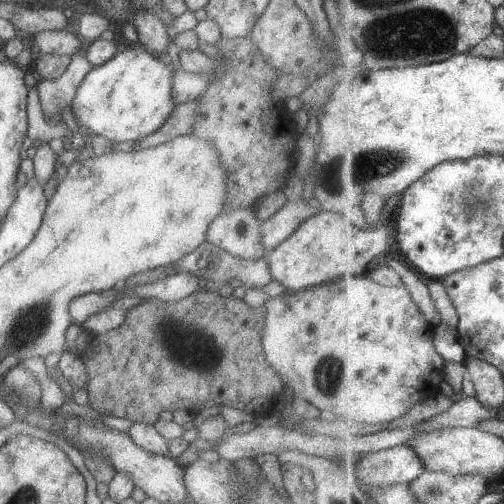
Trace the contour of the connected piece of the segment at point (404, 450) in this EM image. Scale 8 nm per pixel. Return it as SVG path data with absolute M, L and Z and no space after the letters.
M407 445L367 453L354 464L354 470L364 484L373 486L413 483L427 471L417 452Z

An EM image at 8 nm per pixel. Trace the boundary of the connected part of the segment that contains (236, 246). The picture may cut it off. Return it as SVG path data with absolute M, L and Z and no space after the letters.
M251 208L220 213L209 222L205 237L209 244L241 260L253 261L266 256L261 246L261 220Z

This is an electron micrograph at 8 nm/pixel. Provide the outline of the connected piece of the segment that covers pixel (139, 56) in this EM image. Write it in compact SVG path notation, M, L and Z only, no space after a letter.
M142 47L121 50L107 63L88 70L70 101L69 112L82 131L111 143L131 141L152 134L166 120L175 104L171 99L170 62L146 52Z

